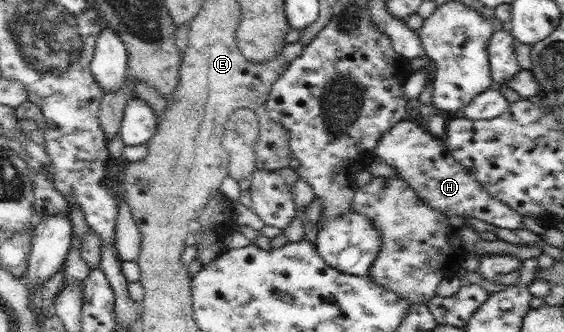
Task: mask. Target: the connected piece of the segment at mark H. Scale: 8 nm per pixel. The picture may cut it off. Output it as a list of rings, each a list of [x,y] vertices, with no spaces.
[[[401,121],[384,133],[377,146],[374,157],[379,157],[397,171],[397,176],[403,178],[409,186],[417,192],[419,198],[425,200],[425,204],[441,210],[451,210],[463,219],[466,215],[483,220],[497,228],[509,230],[523,230],[523,216],[511,209],[509,205],[501,203],[493,195],[486,193],[481,183],[473,179],[469,173],[451,156],[451,153],[443,143],[443,139],[427,133],[411,121]]]

